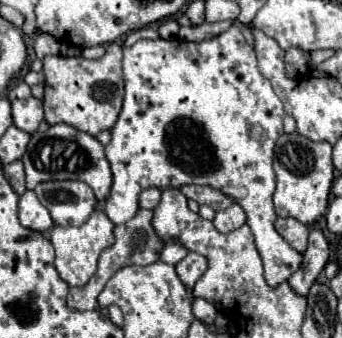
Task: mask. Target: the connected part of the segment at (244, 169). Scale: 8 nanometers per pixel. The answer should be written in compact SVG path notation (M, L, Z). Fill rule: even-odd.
M231 26L215 38L189 42L181 38L141 40L123 50L125 98L117 124L111 130L111 142L105 146L113 170L111 194L105 200L105 214L113 224L127 222L139 212L139 194L145 188L181 188L185 184L201 184L221 190L233 198L247 214L247 224L255 236L257 250L263 258L265 280L271 288L287 282L301 268L303 254L291 248L273 228L277 218L273 210L273 148L283 134L283 104L273 92L271 82L259 72L257 56L247 46L241 30Z

